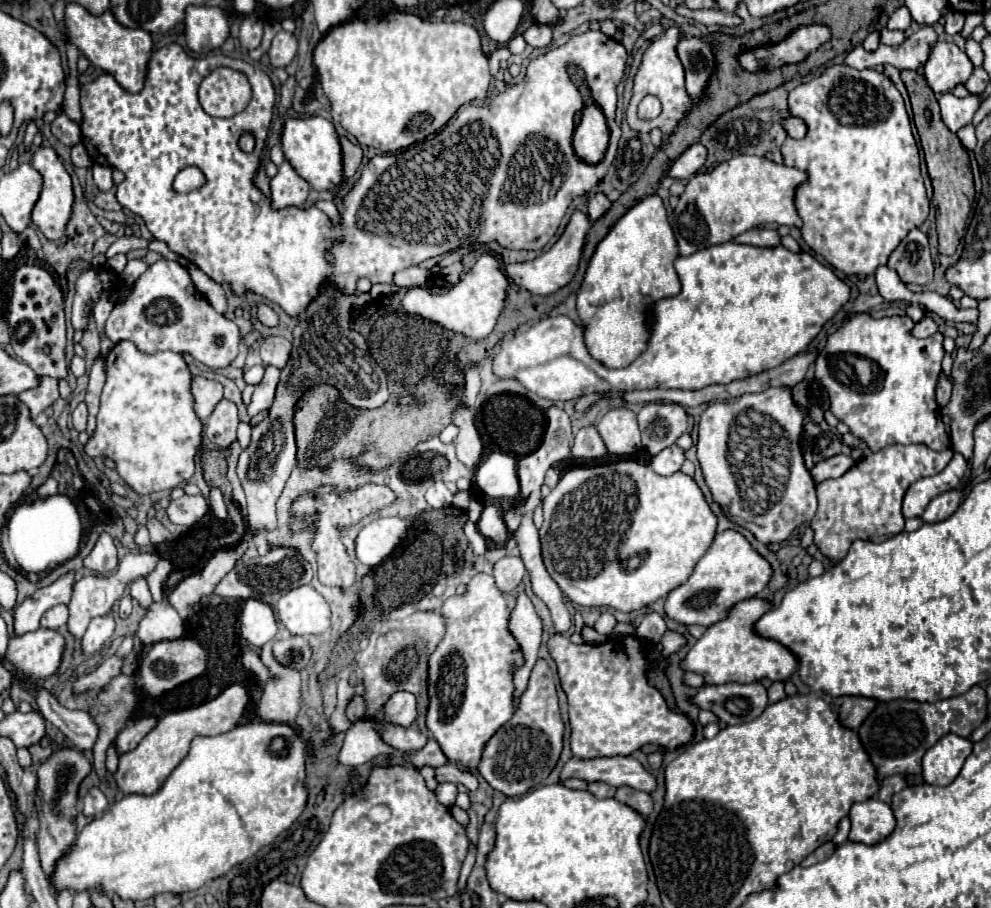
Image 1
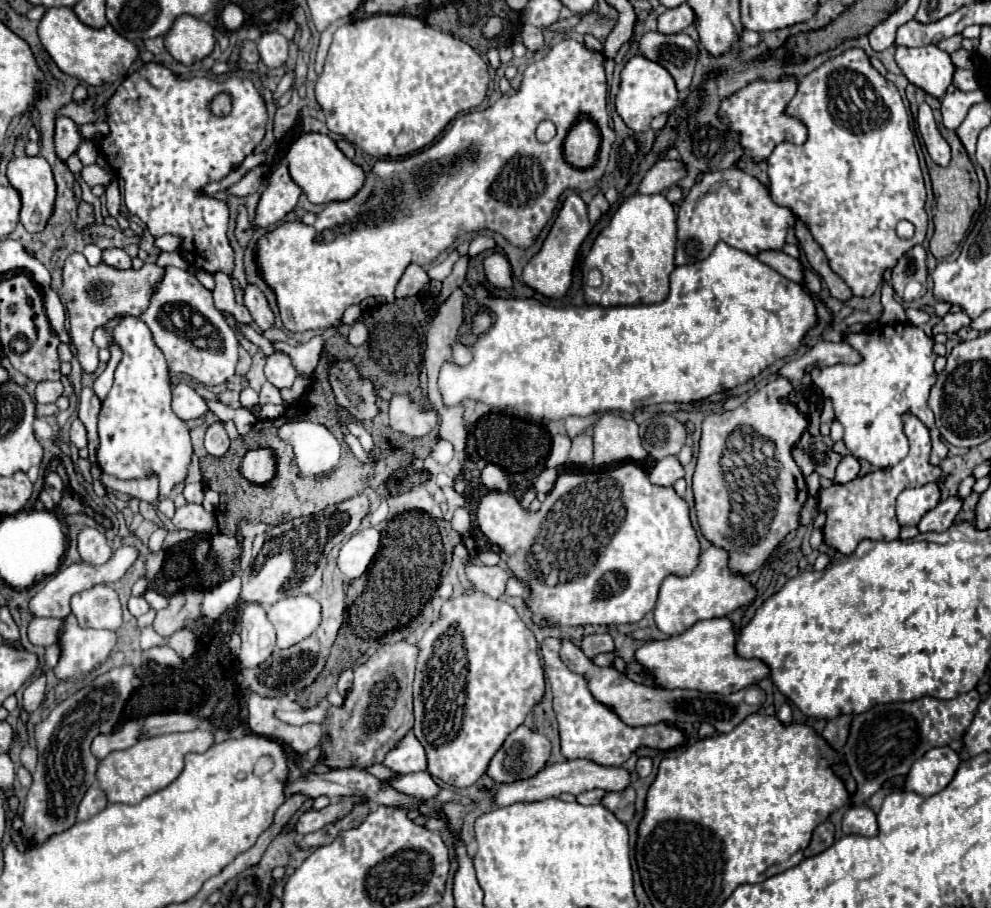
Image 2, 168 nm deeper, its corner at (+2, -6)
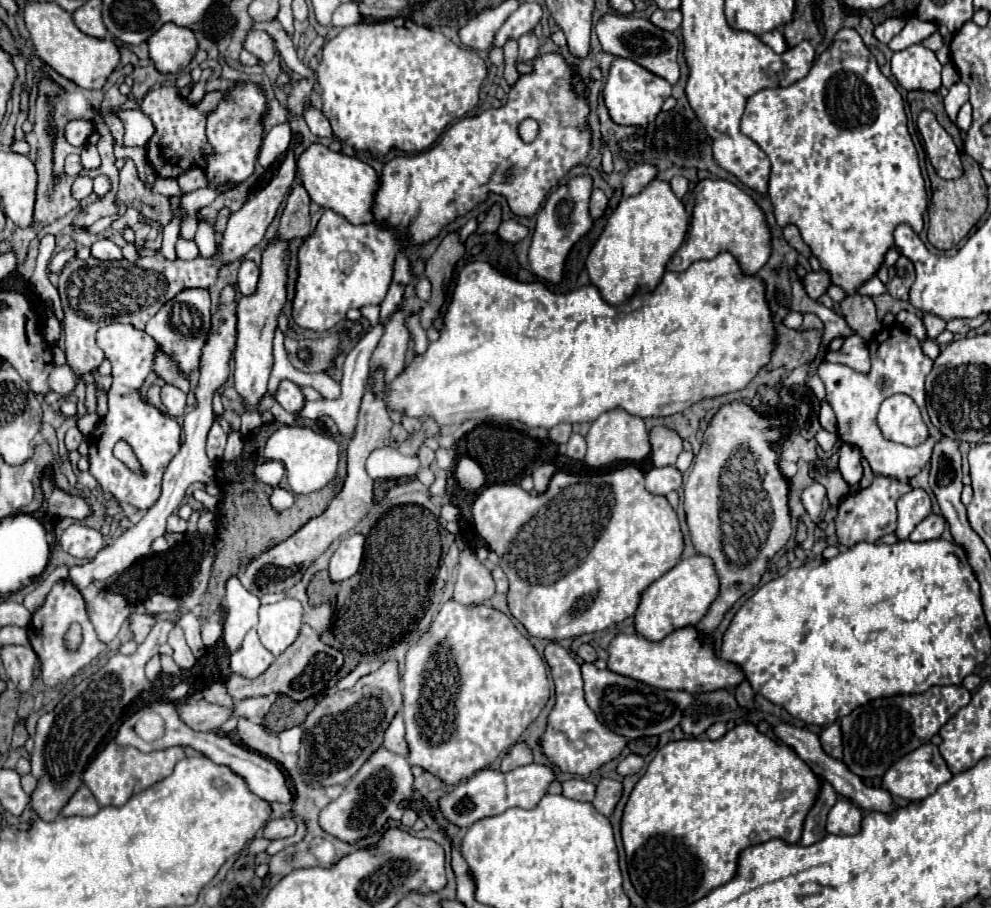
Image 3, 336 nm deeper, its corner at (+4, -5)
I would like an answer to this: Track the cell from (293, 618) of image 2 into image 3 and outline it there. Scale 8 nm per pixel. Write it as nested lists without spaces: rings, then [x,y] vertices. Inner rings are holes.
[[[284,597],[272,605],[262,605],[260,623],[256,629],[264,647],[270,653],[280,655],[286,647],[292,645],[292,641],[296,641],[302,617],[304,617],[304,607],[294,597]]]

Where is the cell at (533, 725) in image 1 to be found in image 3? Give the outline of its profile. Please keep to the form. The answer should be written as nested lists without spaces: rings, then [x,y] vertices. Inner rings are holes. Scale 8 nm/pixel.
[[[518,741],[504,757],[502,757],[502,765],[500,765],[500,771],[502,773],[508,773],[516,767],[522,767],[522,765],[530,765],[534,761],[532,757],[532,749],[528,747],[528,743],[524,741]]]

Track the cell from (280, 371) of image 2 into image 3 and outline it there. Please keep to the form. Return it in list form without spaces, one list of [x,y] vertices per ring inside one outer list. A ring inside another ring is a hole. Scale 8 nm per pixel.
[[[282,379],[276,389],[276,401],[290,413],[298,413],[304,405],[304,395],[300,393],[300,387],[288,379]]]

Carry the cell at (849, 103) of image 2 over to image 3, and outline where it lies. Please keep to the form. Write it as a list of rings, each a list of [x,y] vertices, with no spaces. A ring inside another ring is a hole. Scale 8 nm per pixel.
[[[840,29],[836,33],[834,43],[850,43],[850,55],[834,53],[832,49],[828,49],[814,61],[812,69],[808,71],[808,75],[804,79],[796,81],[794,85],[790,85],[786,89],[780,89],[780,87],[778,89],[762,89],[756,95],[752,95],[748,99],[748,105],[746,105],[746,111],[742,117],[742,133],[748,135],[752,141],[756,141],[772,163],[772,173],[770,173],[770,181],[768,181],[768,197],[774,205],[774,215],[776,215],[778,225],[786,227],[788,223],[794,223],[800,229],[802,239],[812,249],[814,257],[818,257],[824,271],[830,273],[830,281],[834,285],[842,287],[846,291],[846,295],[856,295],[860,285],[876,275],[876,271],[880,269],[880,265],[884,261],[886,251],[896,247],[894,239],[892,239],[892,231],[898,223],[906,223],[916,233],[922,233],[922,215],[928,207],[928,195],[924,189],[924,179],[920,173],[916,147],[914,147],[912,137],[908,133],[908,121],[906,121],[906,113],[904,113],[902,95],[896,91],[892,81],[880,73],[874,55],[868,51],[868,47],[862,43],[862,37],[854,29]]]

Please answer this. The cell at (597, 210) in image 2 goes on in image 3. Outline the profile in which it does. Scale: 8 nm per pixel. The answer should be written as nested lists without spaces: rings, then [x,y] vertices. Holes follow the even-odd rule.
[[[594,189],[592,197],[590,197],[590,217],[598,219],[604,213],[606,205],[608,205],[608,199],[606,199],[604,191],[602,189]]]

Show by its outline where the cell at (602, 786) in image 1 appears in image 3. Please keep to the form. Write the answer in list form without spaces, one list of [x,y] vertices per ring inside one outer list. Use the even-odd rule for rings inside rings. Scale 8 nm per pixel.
[[[568,779],[562,783],[562,789],[564,789],[564,797],[568,799],[574,799],[574,801],[592,801],[594,799],[594,793],[596,793],[596,785],[586,781],[586,779]]]

